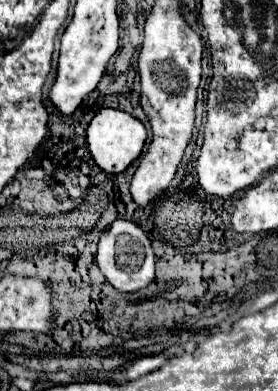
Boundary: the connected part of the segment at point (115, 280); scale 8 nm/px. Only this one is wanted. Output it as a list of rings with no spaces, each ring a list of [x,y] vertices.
[[[115,220],[109,230],[101,234],[97,264],[111,286],[119,292],[135,292],[155,280],[155,254],[147,234],[129,220]]]

